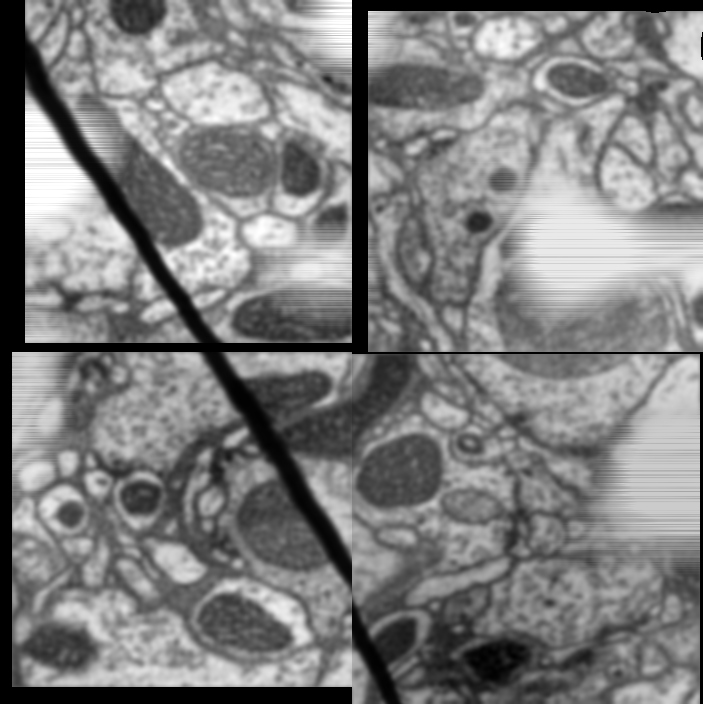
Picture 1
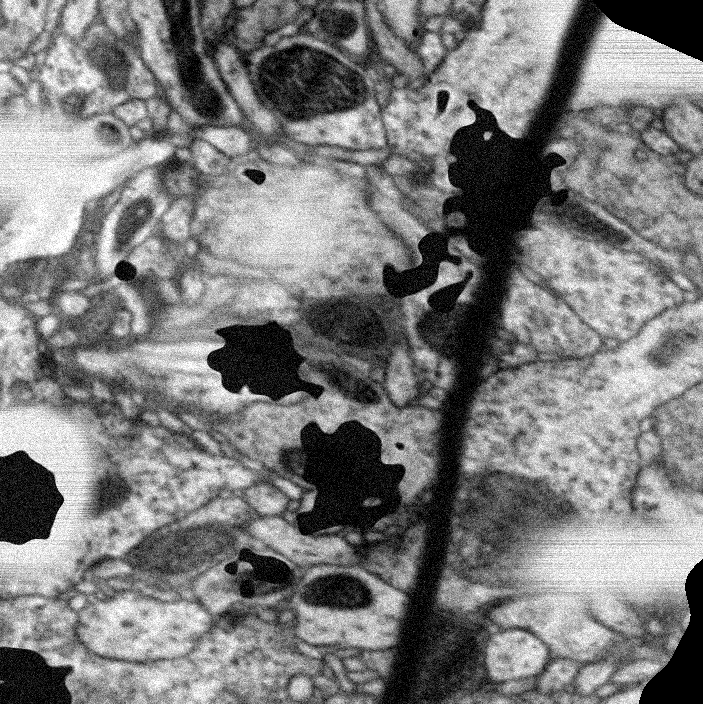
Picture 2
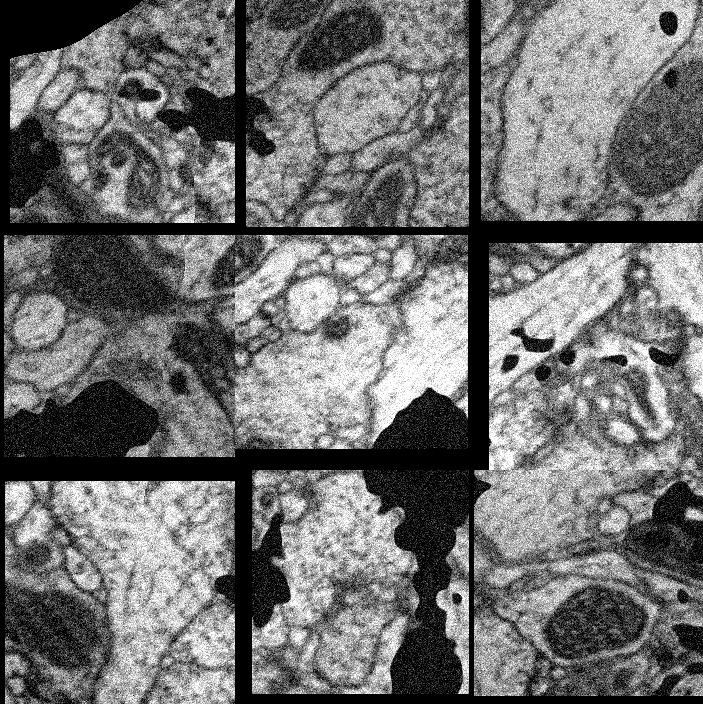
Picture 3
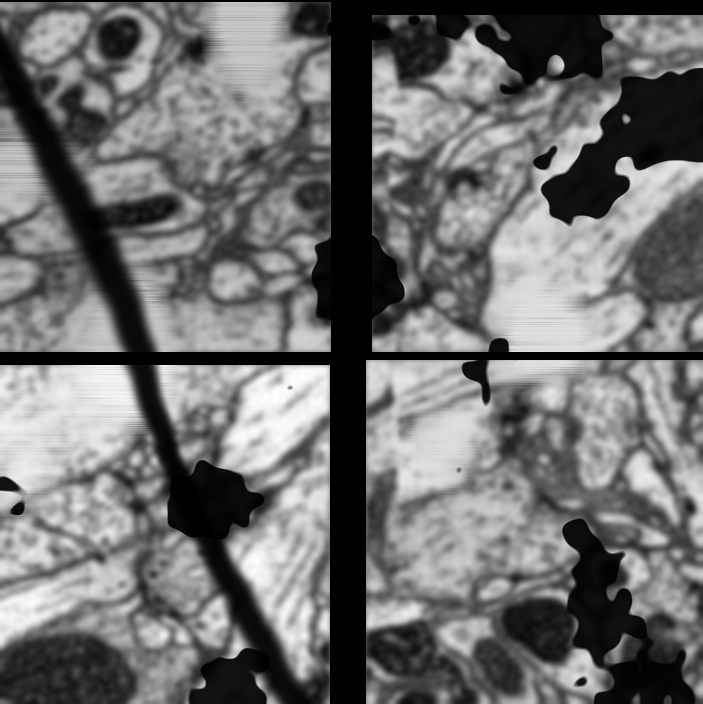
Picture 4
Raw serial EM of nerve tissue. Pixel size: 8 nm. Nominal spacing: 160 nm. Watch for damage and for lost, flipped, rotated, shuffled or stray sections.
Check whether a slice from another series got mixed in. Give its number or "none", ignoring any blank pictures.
none

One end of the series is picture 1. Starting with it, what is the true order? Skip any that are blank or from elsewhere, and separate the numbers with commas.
1, 2, 3, 4

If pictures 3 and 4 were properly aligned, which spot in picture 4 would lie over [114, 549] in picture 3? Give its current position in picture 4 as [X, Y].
[0, 420]

